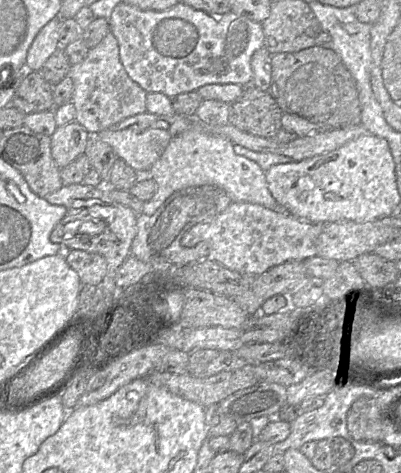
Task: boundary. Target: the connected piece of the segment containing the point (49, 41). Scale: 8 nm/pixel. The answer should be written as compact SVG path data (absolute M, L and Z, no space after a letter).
M60 17L51 19L36 35L26 57L26 70L37 72L47 59L58 49Z

